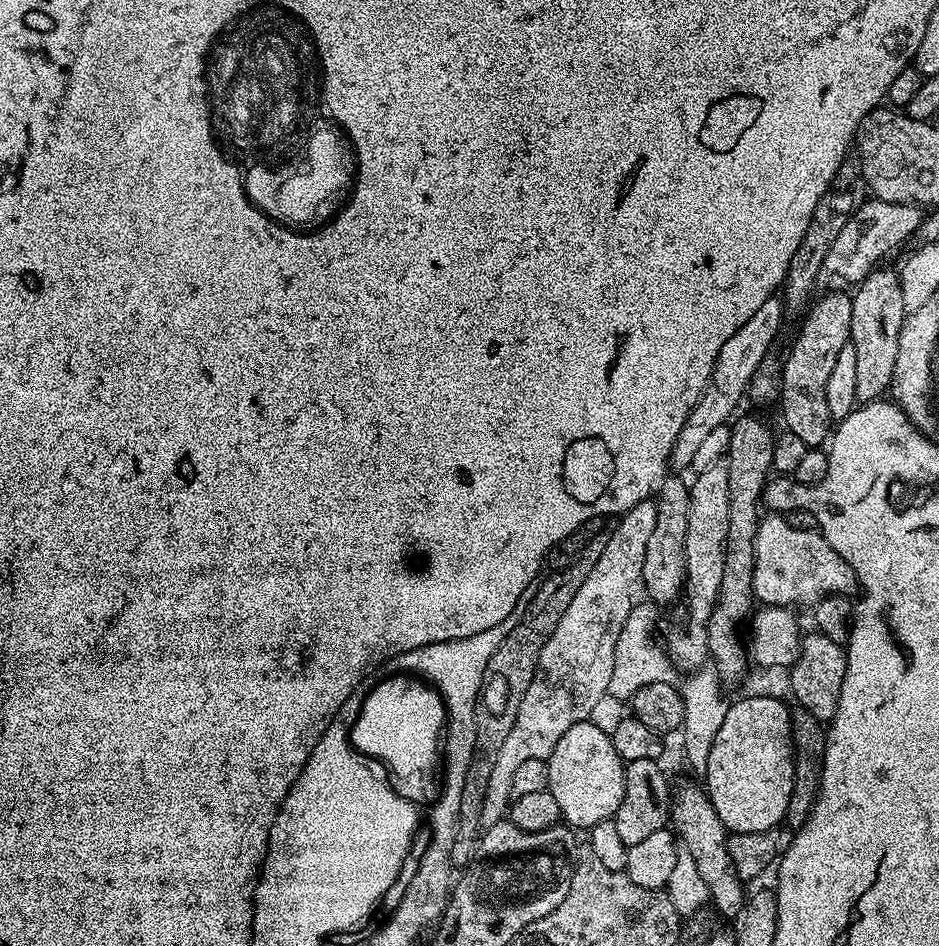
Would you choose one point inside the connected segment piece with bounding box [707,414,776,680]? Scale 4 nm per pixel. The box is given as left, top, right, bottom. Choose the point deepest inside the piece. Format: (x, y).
(751, 450)

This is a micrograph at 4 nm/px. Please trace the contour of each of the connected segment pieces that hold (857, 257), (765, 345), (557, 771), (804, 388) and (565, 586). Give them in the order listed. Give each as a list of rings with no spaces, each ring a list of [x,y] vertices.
[[[875,198],[868,199],[857,207],[852,213],[850,222],[846,222],[846,226],[842,226],[838,238],[834,238],[834,246],[830,246],[830,254],[826,254],[826,262],[822,262],[822,270],[818,270],[817,285],[824,290],[844,290],[847,284],[858,286],[883,260],[886,254],[896,249],[900,244],[904,243],[911,235],[914,236],[923,220],[923,213],[917,205],[892,203],[886,200],[878,200]]]
[[[779,295],[772,296],[766,302],[762,302],[762,307],[754,310],[746,326],[742,326],[742,330],[734,330],[734,335],[727,340],[726,346],[722,346],[722,351],[718,353],[718,358],[714,362],[714,370],[710,374],[706,390],[702,390],[702,398],[698,398],[694,410],[690,410],[690,418],[686,418],[686,426],[682,426],[674,442],[670,461],[673,469],[691,469],[694,453],[699,450],[704,439],[717,426],[728,424],[737,415],[736,407],[742,402],[745,403],[750,378],[754,378],[754,370],[758,370],[758,366],[773,351],[772,343],[775,342],[784,320],[786,321],[784,301]]]
[[[590,719],[578,722],[570,726],[562,738],[558,738],[558,746],[554,746],[546,763],[546,791],[554,794],[554,802],[558,802],[558,810],[565,825],[576,830],[587,830],[598,822],[615,817],[618,806],[622,806],[625,761],[620,759],[618,750],[614,750],[609,733],[600,730]]]
[[[824,294],[824,297],[818,300],[807,309],[800,334],[793,342],[788,357],[786,355],[783,357],[784,373],[780,379],[778,401],[778,409],[780,408],[781,414],[784,415],[783,427],[790,434],[802,438],[802,442],[806,442],[809,450],[819,449],[823,445],[820,443],[823,440],[825,443],[833,431],[834,421],[830,414],[830,406],[826,402],[826,385],[842,346],[849,344],[852,339],[850,334],[852,296]]]
[[[593,535],[589,539],[588,545],[582,550],[580,559],[575,560],[568,568],[548,574],[552,576],[546,577],[547,575],[545,575],[535,585],[536,593],[526,606],[526,614],[522,614],[518,626],[514,626],[514,630],[510,630],[510,634],[506,634],[502,646],[498,646],[498,650],[492,655],[486,666],[484,687],[476,705],[476,742],[481,753],[483,751],[488,753],[486,756],[477,755],[473,759],[464,779],[464,789],[460,799],[460,818],[456,822],[456,841],[452,847],[453,865],[460,866],[464,860],[464,852],[471,853],[473,851],[482,831],[480,826],[482,802],[486,799],[486,782],[490,782],[490,770],[492,769],[492,756],[488,754],[495,754],[502,746],[502,742],[506,742],[506,734],[510,734],[510,726],[514,726],[516,721],[518,706],[536,673],[536,663],[542,654],[542,646],[546,646],[546,638],[550,638],[550,634],[554,634],[554,626],[558,626],[562,614],[566,614],[566,606],[570,606],[574,594],[578,594],[582,582],[586,582],[586,574],[590,574],[590,570],[594,570],[602,550],[606,550],[607,541],[607,535]]]

